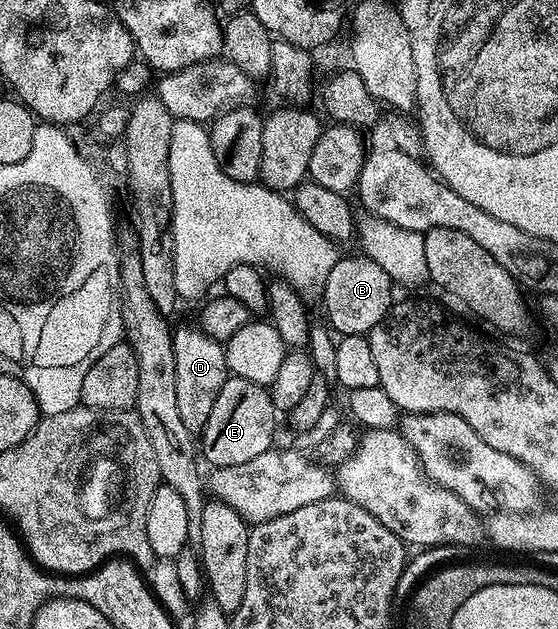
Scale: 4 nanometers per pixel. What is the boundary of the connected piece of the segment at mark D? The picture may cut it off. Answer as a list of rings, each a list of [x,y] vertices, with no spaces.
[[[193,326],[180,329],[177,327],[172,345],[176,351],[174,387],[178,394],[178,415],[188,432],[200,434],[210,418],[210,410],[214,410],[214,398],[218,398],[218,390],[222,390],[230,375],[226,366],[224,344],[213,336],[205,335],[199,327]]]

